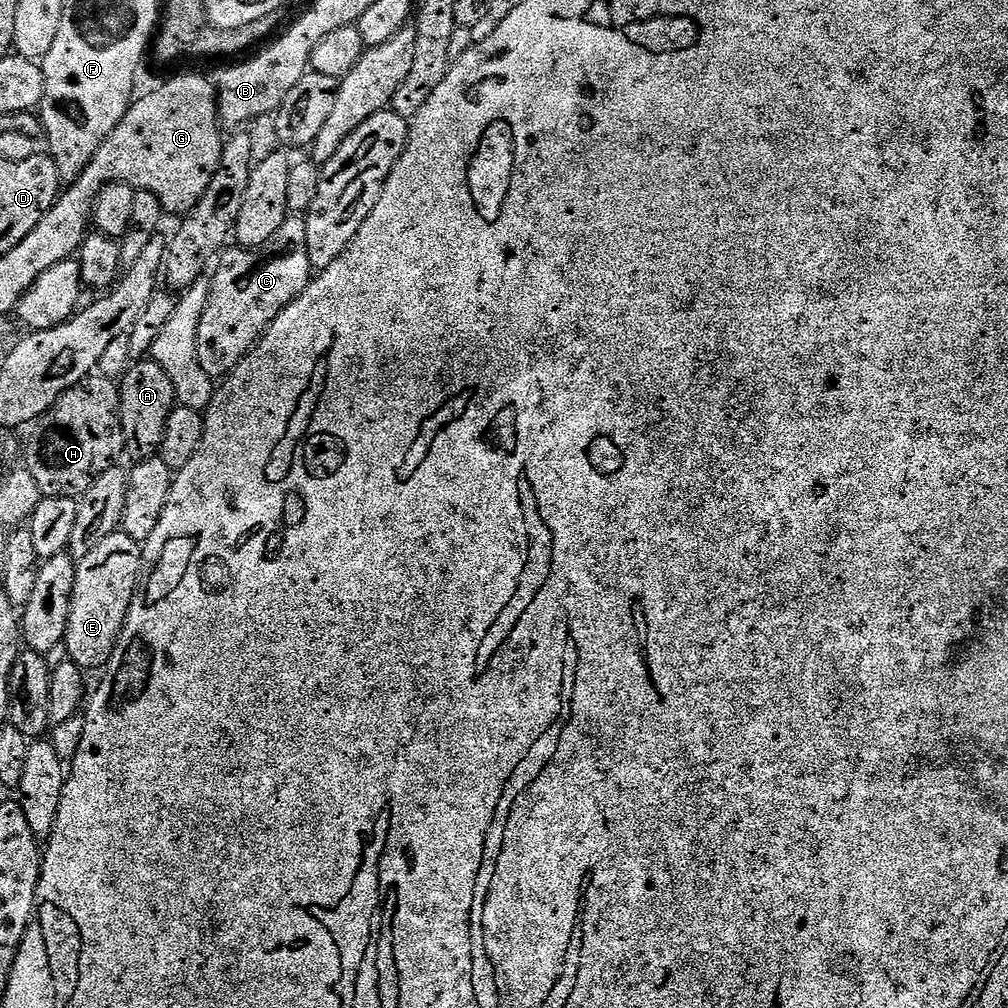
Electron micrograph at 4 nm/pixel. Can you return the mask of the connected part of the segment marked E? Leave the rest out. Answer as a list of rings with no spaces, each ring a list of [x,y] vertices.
[[[122,530],[107,536],[98,546],[94,546],[94,550],[90,550],[90,554],[86,554],[86,558],[78,561],[69,608],[69,624],[62,643],[64,648],[68,647],[67,659],[72,660],[78,667],[85,670],[103,669],[108,665],[116,649],[116,644],[120,640],[132,600],[136,597],[142,583],[142,569],[144,567],[144,554],[141,545],[136,544],[134,538],[130,538]]]

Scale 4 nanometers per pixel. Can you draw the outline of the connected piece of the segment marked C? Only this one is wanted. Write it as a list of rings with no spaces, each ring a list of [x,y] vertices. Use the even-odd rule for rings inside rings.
[[[289,215],[278,234],[261,248],[229,247],[219,257],[219,264],[220,269],[211,273],[212,285],[200,308],[194,339],[202,370],[213,378],[227,378],[256,347],[280,311],[298,299],[314,278],[310,250],[306,250],[305,217]]]

